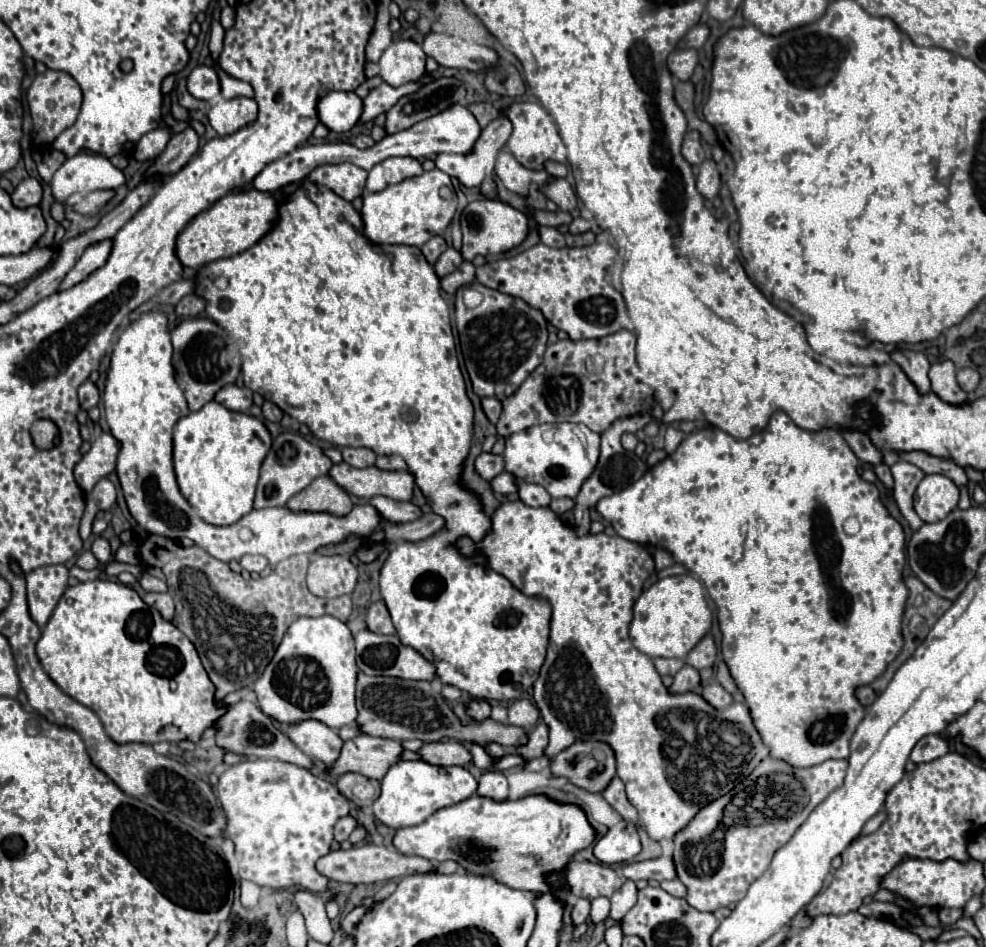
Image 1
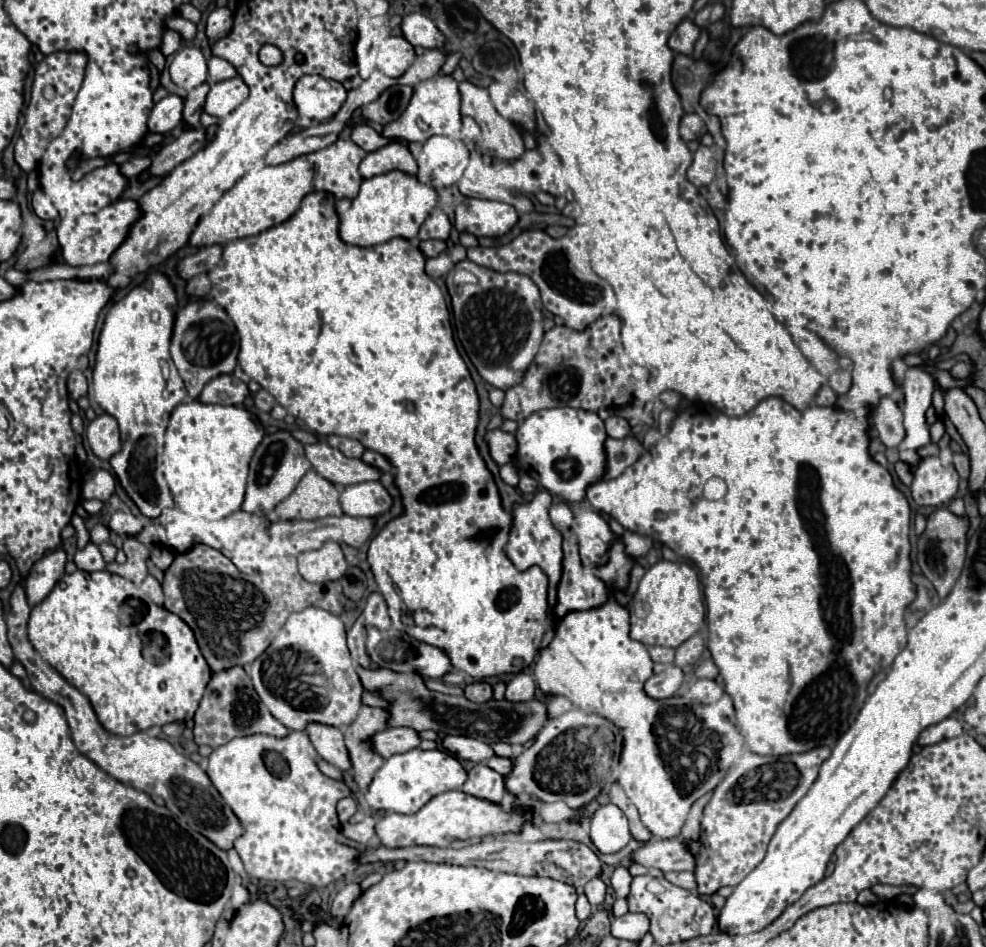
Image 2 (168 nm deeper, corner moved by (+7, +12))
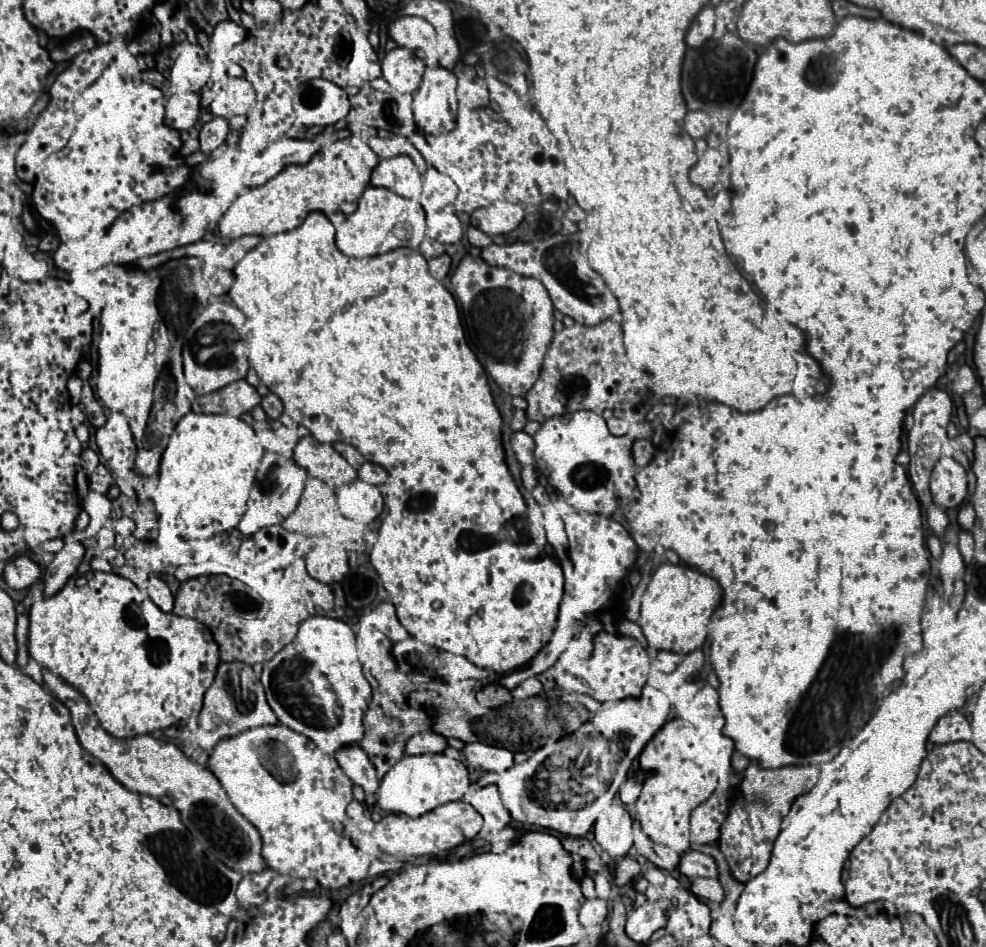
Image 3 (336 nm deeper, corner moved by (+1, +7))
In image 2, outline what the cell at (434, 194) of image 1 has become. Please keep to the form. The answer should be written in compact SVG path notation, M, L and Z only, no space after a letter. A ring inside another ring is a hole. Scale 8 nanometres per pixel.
M392 170L374 178L368 178L360 186L360 194L354 198L354 204L340 218L340 238L346 244L354 246L374 246L390 238L416 238L424 218L438 206L438 190L424 186L416 174Z

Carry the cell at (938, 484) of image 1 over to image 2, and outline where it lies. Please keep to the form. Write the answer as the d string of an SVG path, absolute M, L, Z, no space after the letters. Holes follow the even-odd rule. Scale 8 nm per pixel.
M928 456L918 464L910 488L916 504L942 506L948 504L958 490L958 472L954 466L942 466L938 456Z

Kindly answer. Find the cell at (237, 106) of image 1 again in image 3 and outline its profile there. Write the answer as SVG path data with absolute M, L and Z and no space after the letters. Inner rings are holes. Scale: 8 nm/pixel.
M244 77L230 79L212 99L210 113L230 119L234 115L246 115L250 109L250 103L254 101L252 85Z

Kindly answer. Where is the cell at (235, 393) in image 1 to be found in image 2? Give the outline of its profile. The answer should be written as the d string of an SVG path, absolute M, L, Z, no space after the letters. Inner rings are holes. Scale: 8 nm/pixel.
M222 374L220 378L214 378L204 386L200 394L200 402L206 404L242 404L244 398L248 396L248 386L238 380L234 374Z

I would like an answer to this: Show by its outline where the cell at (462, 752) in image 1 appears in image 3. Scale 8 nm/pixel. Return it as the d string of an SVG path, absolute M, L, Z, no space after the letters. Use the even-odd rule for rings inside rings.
M468 743L464 747L466 761L470 767L480 769L480 771L504 771L512 765L512 753L506 751L504 747L494 747L494 745L484 745L484 743Z

